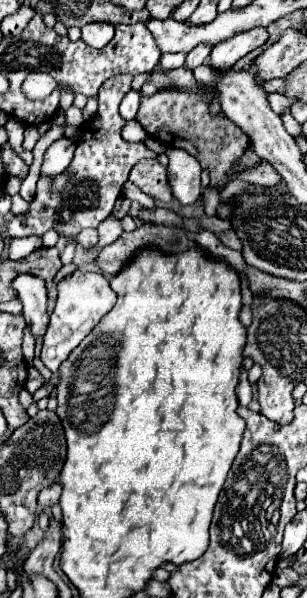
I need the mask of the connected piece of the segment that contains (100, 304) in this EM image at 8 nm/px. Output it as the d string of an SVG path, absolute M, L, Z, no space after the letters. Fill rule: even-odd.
M76 270L70 276L58 282L58 302L50 316L44 346L42 346L42 362L50 372L56 372L58 366L68 358L68 354L90 334L90 330L98 324L98 320L116 304L116 294L110 288L110 282L98 272L82 272Z

